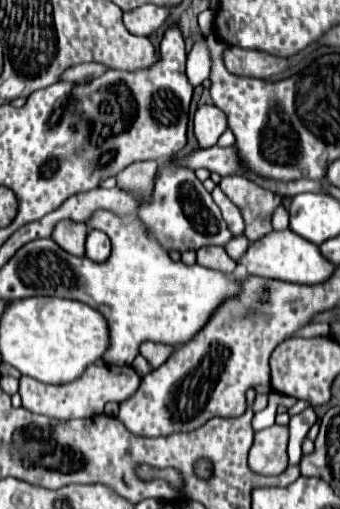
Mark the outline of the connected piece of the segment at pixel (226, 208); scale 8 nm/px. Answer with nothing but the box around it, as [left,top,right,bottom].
[211,186,245,236]

